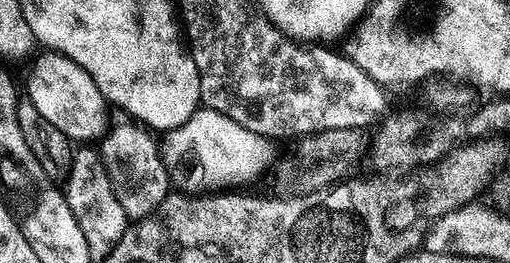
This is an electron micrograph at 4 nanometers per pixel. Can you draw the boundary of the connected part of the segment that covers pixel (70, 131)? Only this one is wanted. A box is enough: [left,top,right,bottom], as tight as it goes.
[24,52,100,140]

